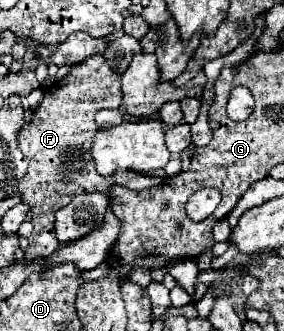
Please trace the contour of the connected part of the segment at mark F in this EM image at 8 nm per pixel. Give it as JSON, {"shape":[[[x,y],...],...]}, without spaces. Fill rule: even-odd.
{"shape":[[[102,55],[74,65],[70,73],[44,91],[44,99],[32,115],[32,121],[24,125],[18,133],[18,147],[28,159],[28,171],[22,177],[20,193],[22,201],[30,205],[34,231],[30,243],[24,249],[24,261],[34,261],[40,257],[50,257],[58,249],[58,239],[54,235],[56,211],[66,207],[76,195],[84,193],[104,193],[110,195],[114,185],[124,185],[131,190],[149,189],[160,184],[162,177],[141,175],[129,170],[119,170],[118,175],[98,175],[94,159],[90,155],[90,139],[98,129],[94,115],[100,109],[118,109],[122,105],[120,75],[114,73]]]}

